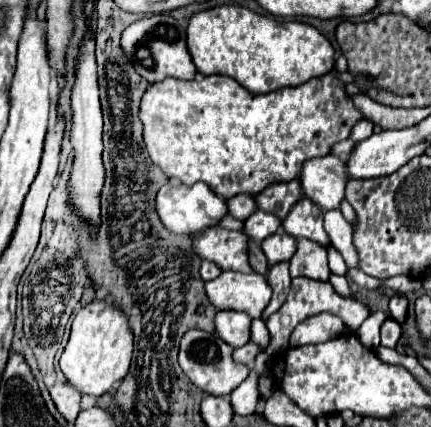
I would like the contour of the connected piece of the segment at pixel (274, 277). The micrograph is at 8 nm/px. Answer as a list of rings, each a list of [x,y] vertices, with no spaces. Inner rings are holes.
[[[279,262],[279,264],[273,264],[269,268],[269,274],[267,274],[267,282],[273,290],[273,298],[269,302],[269,306],[263,310],[261,314],[261,320],[267,320],[273,312],[277,312],[283,304],[283,300],[287,298],[287,292],[289,292],[289,284],[291,284],[291,276],[289,276],[289,262]]]

